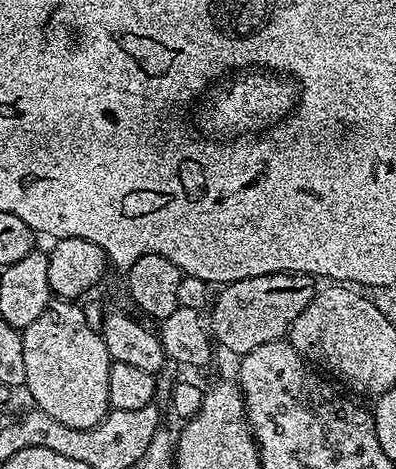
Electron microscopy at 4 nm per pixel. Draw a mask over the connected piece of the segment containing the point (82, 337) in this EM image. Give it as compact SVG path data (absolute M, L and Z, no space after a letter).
M53 300L48 303L46 312L34 320L22 331L22 357L26 363L26 380L24 386L33 398L35 409L46 412L46 416L54 416L58 424L66 424L66 428L94 428L104 419L110 409L108 405L108 381L113 360L108 354L101 331L88 323L84 310L72 300Z

